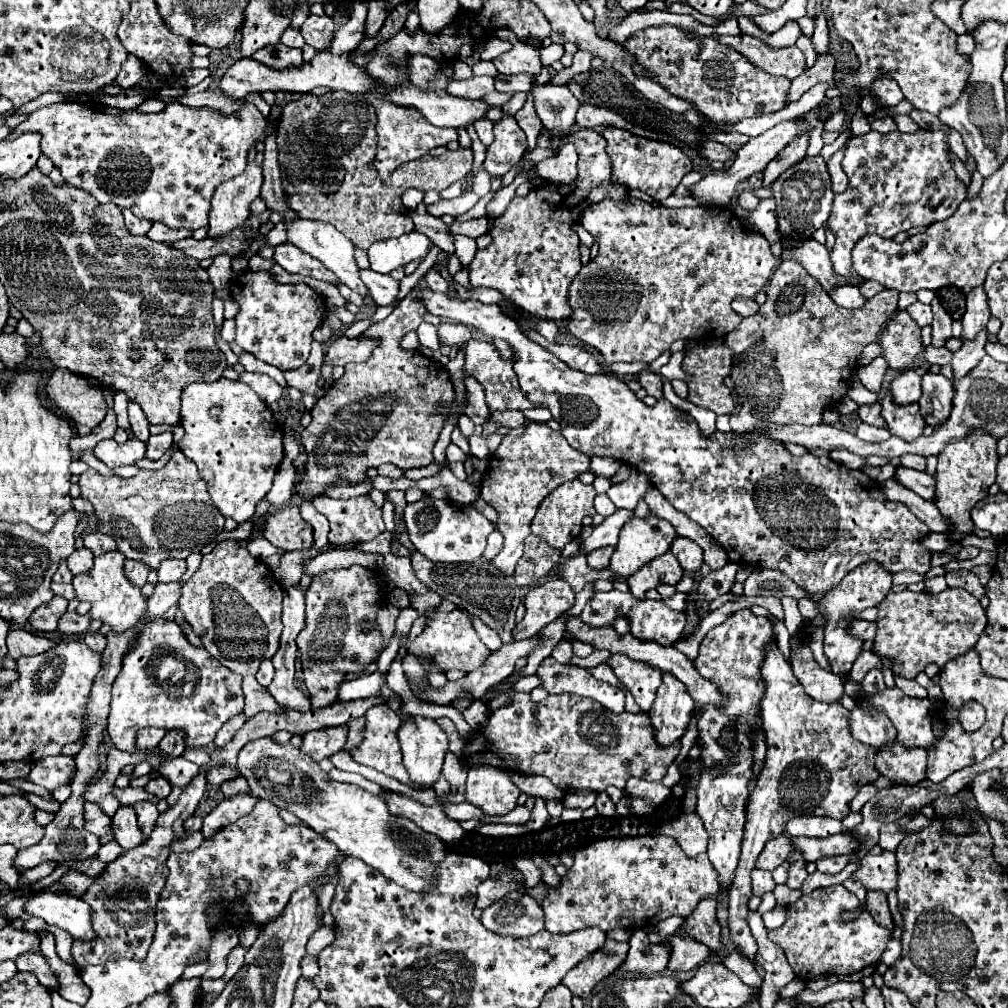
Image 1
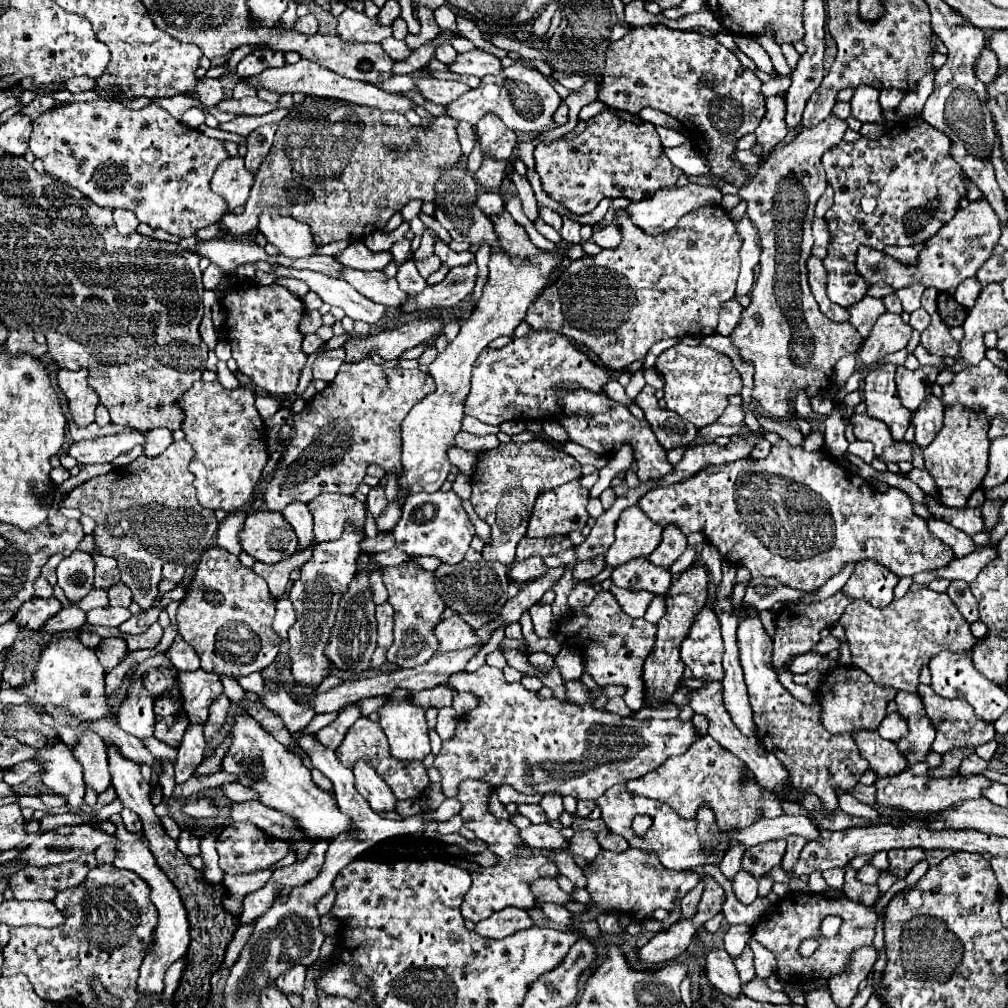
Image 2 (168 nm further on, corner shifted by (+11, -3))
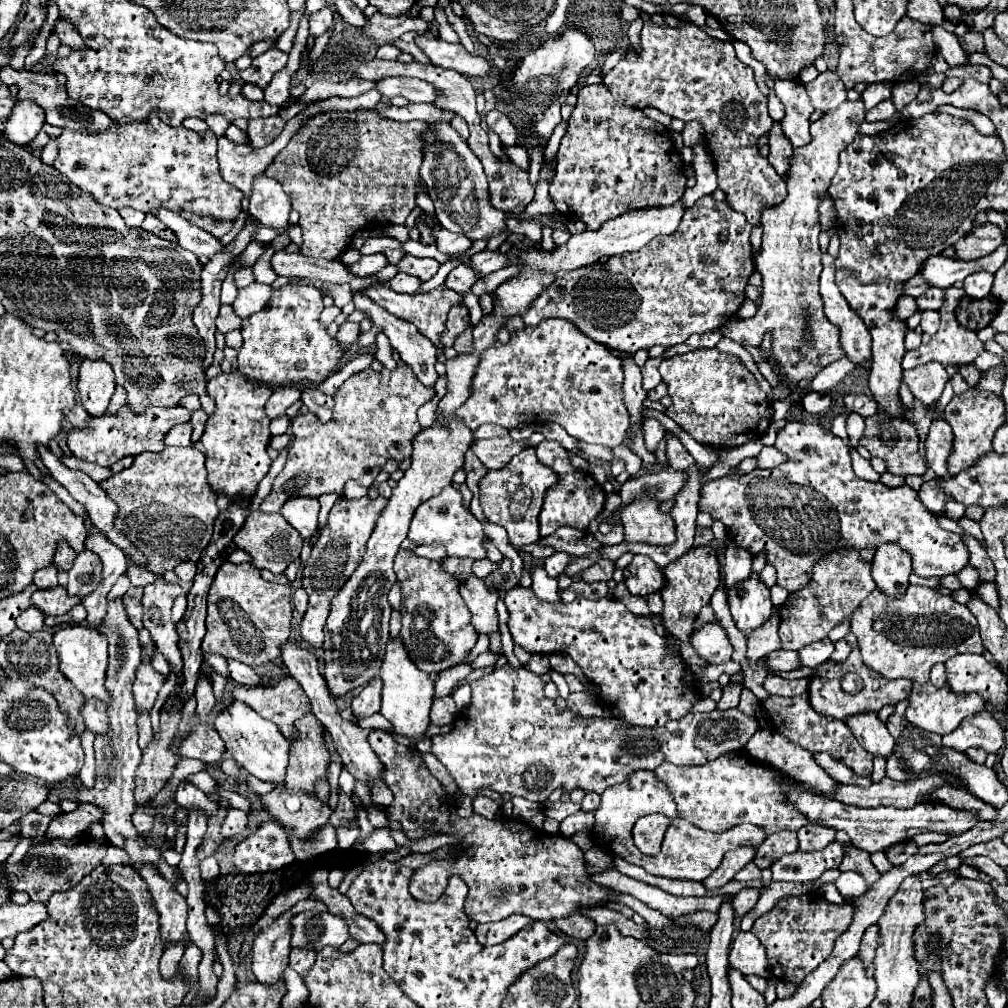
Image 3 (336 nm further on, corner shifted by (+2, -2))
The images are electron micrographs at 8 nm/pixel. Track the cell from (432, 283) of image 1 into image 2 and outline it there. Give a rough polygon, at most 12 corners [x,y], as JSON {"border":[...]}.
{"border":[[413,259],[399,267],[397,283],[405,293],[421,293],[427,281]]}

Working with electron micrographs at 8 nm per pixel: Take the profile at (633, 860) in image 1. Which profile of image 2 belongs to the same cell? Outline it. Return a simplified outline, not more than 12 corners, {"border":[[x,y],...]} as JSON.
{"border":[[601,851],[585,871],[595,901],[575,921],[617,907],[649,919],[671,911],[699,875],[653,853]]}

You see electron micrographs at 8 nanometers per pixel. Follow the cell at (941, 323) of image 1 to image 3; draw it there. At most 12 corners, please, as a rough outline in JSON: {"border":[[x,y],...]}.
{"border":[[946,288],[942,324],[928,344],[908,350],[902,368],[926,362],[972,364],[984,346],[958,326],[964,288]]}

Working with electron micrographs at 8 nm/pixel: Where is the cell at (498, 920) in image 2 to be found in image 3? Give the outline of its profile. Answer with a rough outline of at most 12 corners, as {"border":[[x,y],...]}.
{"border":[[528,916],[478,924],[480,944],[500,944],[532,924]]}

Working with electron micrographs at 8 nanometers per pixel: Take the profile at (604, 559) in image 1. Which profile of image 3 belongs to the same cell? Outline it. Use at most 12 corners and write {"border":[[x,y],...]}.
{"border":[[600,560],[582,572],[584,582],[608,582],[612,560]]}

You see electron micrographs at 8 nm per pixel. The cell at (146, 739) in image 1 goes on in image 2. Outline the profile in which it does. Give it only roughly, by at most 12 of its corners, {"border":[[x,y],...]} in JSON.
{"border":[[165,653],[139,663],[119,705],[121,729],[153,735],[153,695],[141,677],[151,667],[171,667]]}

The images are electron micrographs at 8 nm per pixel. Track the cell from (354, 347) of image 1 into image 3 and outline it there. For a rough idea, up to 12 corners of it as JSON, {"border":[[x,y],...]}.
{"border":[[464,304],[448,312],[442,346],[452,346],[454,338],[468,328],[468,308]]}

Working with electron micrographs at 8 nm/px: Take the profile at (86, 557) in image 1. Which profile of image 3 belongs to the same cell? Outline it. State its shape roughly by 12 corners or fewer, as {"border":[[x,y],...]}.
{"border":[[84,550],[68,572],[68,594],[80,600],[102,580],[100,558]]}

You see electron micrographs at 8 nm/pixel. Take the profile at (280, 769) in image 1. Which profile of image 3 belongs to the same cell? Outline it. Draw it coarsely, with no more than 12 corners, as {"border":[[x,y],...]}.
{"border":[[242,702],[214,722],[248,774],[284,786],[290,742]]}

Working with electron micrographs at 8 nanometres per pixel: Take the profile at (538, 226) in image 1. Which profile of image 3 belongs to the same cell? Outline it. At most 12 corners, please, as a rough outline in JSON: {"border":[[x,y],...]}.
{"border":[[440,286],[426,294],[364,288],[376,304],[412,322],[438,344],[446,314],[462,294]]}

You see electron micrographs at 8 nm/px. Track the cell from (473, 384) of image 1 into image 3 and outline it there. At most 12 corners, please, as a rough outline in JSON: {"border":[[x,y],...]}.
{"border":[[482,424],[474,438],[508,436],[510,430],[498,424]]}

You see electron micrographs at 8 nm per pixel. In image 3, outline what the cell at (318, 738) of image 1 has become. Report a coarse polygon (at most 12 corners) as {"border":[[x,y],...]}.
{"border":[[382,680],[352,700],[354,724],[380,712]]}

